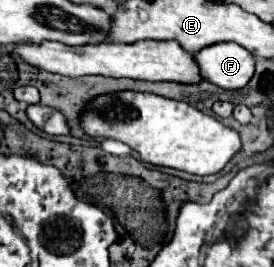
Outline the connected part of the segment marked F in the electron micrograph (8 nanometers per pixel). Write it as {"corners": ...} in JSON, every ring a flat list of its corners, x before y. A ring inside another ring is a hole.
{"corners":[[215,43,193,55,201,77,223,89,241,89,253,77,253,55,235,43]]}

